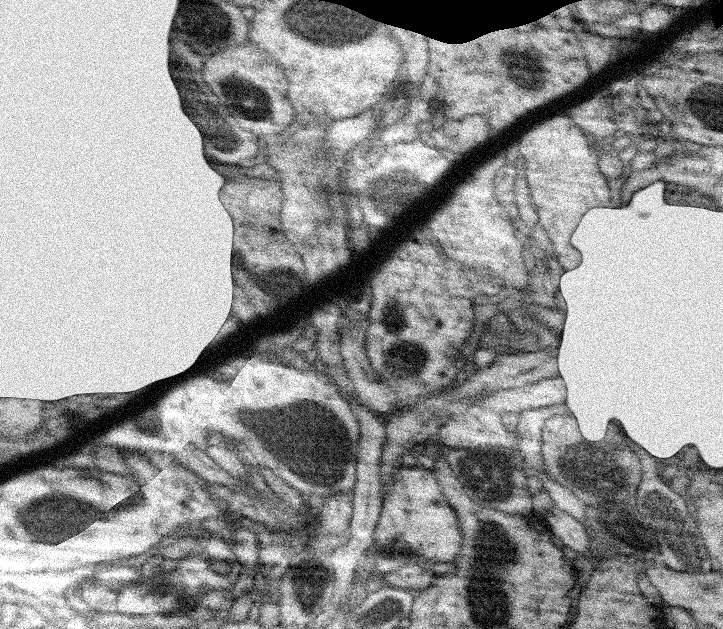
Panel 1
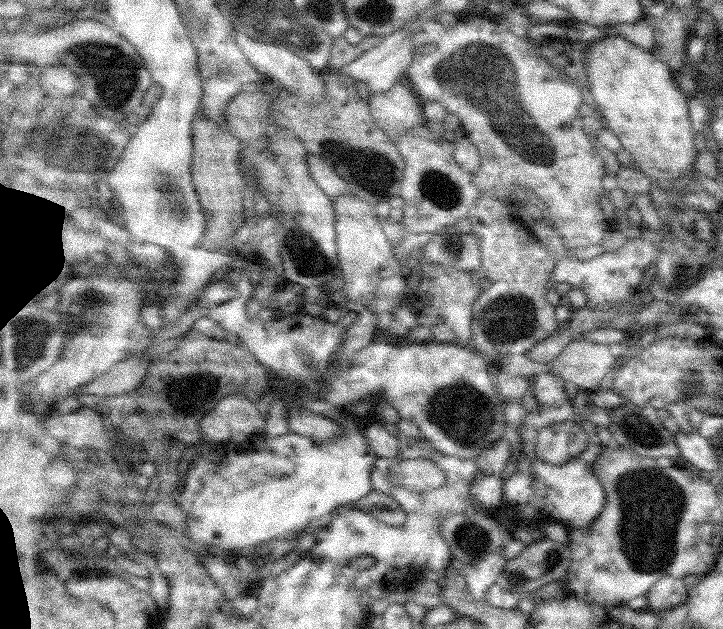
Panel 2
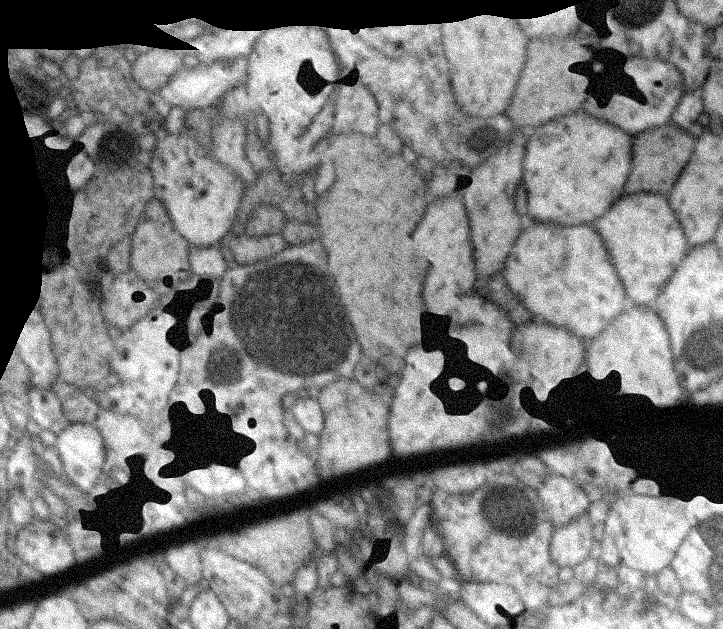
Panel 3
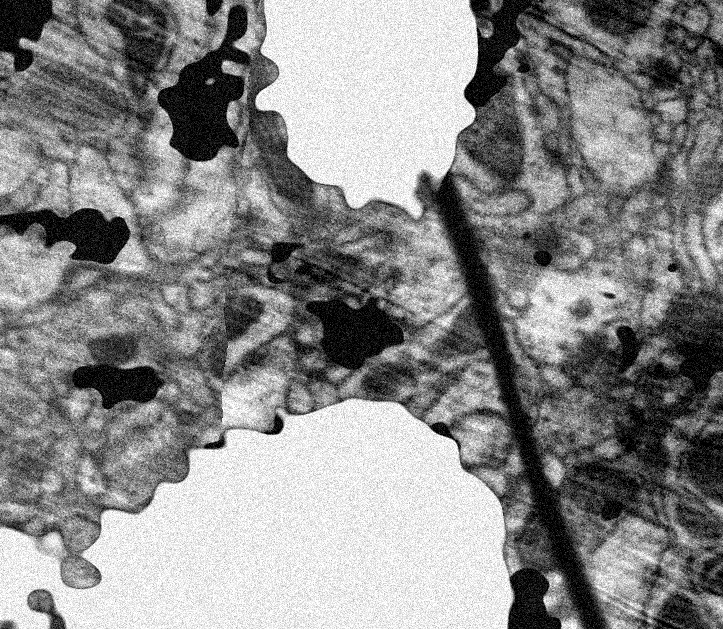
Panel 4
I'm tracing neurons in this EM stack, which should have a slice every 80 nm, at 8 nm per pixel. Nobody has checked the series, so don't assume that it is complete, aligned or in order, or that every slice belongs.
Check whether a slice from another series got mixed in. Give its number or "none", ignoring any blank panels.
3

